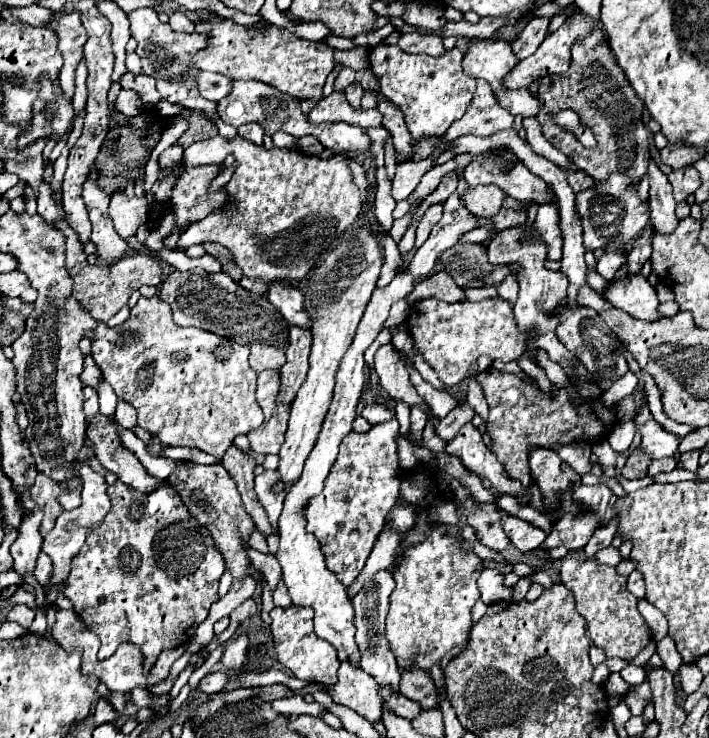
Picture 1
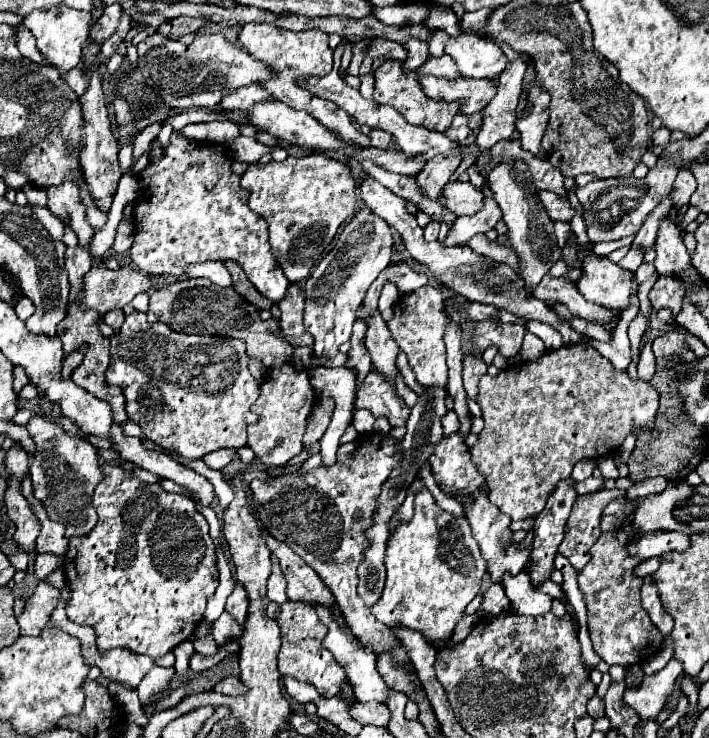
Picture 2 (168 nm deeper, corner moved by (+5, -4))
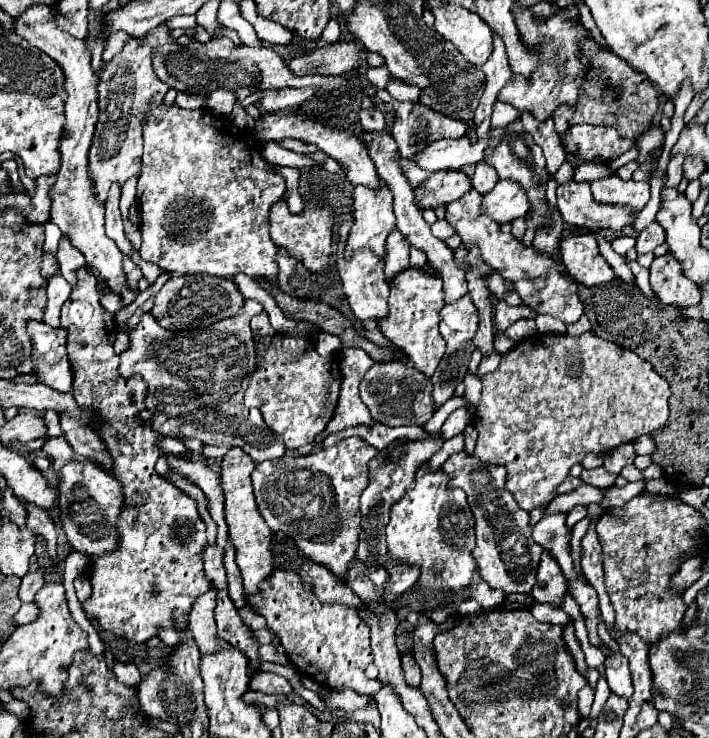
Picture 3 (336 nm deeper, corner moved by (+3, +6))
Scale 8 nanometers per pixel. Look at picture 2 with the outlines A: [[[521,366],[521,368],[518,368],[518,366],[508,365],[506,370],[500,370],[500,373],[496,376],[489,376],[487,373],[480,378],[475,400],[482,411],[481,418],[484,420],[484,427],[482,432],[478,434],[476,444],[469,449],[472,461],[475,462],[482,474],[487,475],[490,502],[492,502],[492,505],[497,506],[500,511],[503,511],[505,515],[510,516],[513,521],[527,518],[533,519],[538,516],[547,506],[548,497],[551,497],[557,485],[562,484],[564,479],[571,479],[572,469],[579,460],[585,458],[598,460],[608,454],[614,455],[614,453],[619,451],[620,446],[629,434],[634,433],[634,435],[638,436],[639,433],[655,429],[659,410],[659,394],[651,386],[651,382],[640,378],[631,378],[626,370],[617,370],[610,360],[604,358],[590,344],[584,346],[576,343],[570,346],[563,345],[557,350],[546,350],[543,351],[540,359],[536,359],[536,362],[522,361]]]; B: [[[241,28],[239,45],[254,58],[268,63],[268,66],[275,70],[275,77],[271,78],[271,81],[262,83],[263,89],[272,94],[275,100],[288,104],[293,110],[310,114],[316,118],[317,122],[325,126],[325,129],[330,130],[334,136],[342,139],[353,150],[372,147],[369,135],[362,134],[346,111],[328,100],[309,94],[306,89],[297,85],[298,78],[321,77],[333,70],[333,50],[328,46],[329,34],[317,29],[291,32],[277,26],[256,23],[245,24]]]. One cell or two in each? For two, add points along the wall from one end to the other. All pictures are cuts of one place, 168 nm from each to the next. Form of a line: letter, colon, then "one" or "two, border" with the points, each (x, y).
A: one
B: one

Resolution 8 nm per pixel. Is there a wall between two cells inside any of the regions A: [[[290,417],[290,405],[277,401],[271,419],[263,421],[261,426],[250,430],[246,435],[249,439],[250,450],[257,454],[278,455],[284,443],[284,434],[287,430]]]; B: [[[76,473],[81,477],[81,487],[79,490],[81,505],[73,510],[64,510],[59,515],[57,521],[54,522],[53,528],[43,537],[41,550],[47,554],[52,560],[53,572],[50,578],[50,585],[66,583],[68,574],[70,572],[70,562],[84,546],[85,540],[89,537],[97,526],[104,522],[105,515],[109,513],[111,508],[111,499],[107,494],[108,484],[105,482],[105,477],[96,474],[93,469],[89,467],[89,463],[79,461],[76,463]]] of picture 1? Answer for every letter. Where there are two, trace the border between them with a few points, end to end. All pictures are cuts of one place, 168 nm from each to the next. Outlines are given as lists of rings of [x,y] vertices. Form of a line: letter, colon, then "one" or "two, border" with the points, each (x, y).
A: one
B: one

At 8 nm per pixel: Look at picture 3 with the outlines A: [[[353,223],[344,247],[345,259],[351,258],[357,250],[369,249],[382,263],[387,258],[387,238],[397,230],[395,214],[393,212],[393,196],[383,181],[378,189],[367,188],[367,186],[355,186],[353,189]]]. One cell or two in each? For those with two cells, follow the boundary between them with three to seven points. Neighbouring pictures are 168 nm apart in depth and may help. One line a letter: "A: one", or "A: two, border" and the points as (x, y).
A: one

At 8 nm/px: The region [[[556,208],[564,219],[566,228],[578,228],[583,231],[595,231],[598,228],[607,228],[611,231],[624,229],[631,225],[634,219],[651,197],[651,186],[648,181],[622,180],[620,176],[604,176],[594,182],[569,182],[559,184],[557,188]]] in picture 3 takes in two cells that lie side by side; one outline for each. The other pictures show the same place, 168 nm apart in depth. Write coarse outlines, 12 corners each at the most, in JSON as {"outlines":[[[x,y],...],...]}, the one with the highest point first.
{"outlines":[[[604,176],[590,182],[595,202],[627,205],[639,214],[648,181]],[[588,182],[559,184],[555,207],[568,229],[620,231],[638,217],[595,202]]]}

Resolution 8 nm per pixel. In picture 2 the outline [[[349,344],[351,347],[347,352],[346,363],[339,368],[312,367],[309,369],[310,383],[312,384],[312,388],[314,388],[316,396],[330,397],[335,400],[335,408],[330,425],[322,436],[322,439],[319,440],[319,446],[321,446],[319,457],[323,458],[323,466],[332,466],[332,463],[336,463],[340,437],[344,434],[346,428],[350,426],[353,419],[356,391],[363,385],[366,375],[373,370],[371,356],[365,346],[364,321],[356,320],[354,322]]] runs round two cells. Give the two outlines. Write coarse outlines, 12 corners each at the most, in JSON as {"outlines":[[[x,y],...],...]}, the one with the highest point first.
{"outlines":[[[364,321],[354,322],[343,366],[356,378],[355,391],[373,370]],[[312,367],[316,396],[335,400],[319,440],[323,466],[336,463],[340,437],[353,419],[352,370]]]}

